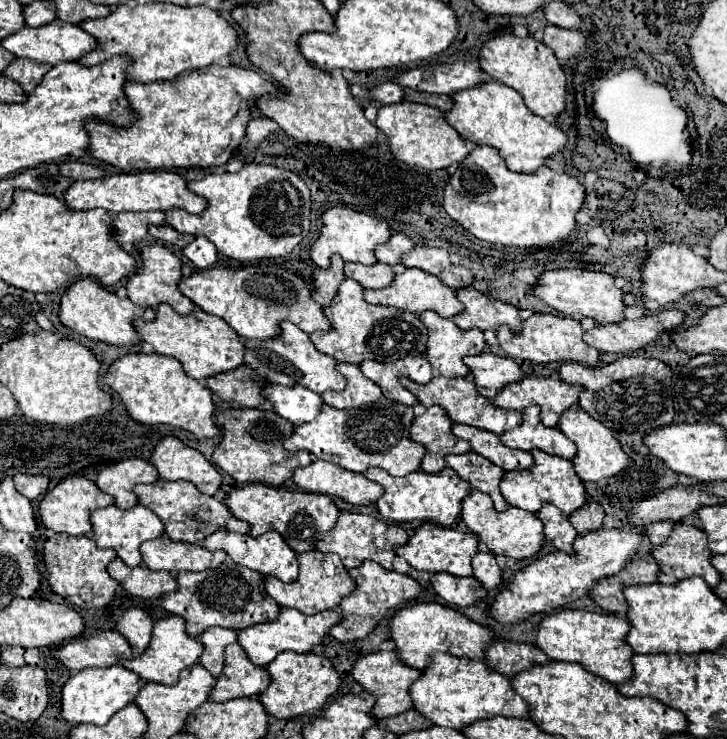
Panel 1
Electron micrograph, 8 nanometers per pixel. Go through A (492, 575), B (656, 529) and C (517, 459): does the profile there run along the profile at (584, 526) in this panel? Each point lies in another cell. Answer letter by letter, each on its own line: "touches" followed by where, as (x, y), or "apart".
A: apart
B: apart
C: apart

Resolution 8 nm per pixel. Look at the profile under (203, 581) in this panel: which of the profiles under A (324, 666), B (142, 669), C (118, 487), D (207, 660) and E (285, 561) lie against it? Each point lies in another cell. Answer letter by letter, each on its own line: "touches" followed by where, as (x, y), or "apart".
A: apart
B: touches (185, 625)
C: apart
D: touches (218, 626)
E: touches (246, 566)

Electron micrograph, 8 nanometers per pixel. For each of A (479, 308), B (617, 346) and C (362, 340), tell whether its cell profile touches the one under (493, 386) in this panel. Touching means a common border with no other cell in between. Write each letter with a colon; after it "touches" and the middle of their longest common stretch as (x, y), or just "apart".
A: apart
B: apart
C: apart

